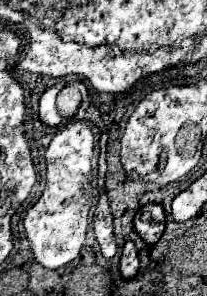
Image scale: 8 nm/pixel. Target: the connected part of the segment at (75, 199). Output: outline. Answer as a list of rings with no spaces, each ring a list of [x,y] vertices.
[[[75,120],[69,122],[61,132],[57,132],[47,148],[47,186],[23,220],[25,236],[31,242],[33,256],[43,268],[55,270],[73,262],[83,246],[89,212],[97,196],[91,154],[93,132],[87,124]]]

